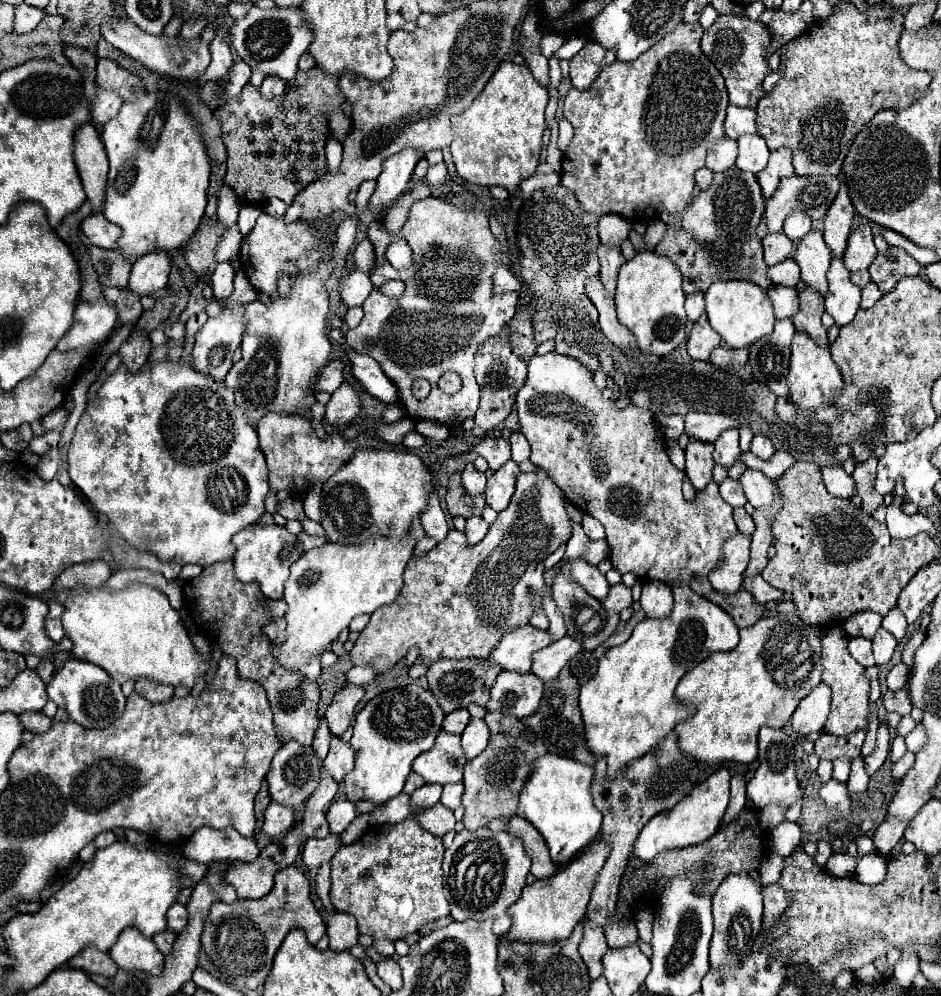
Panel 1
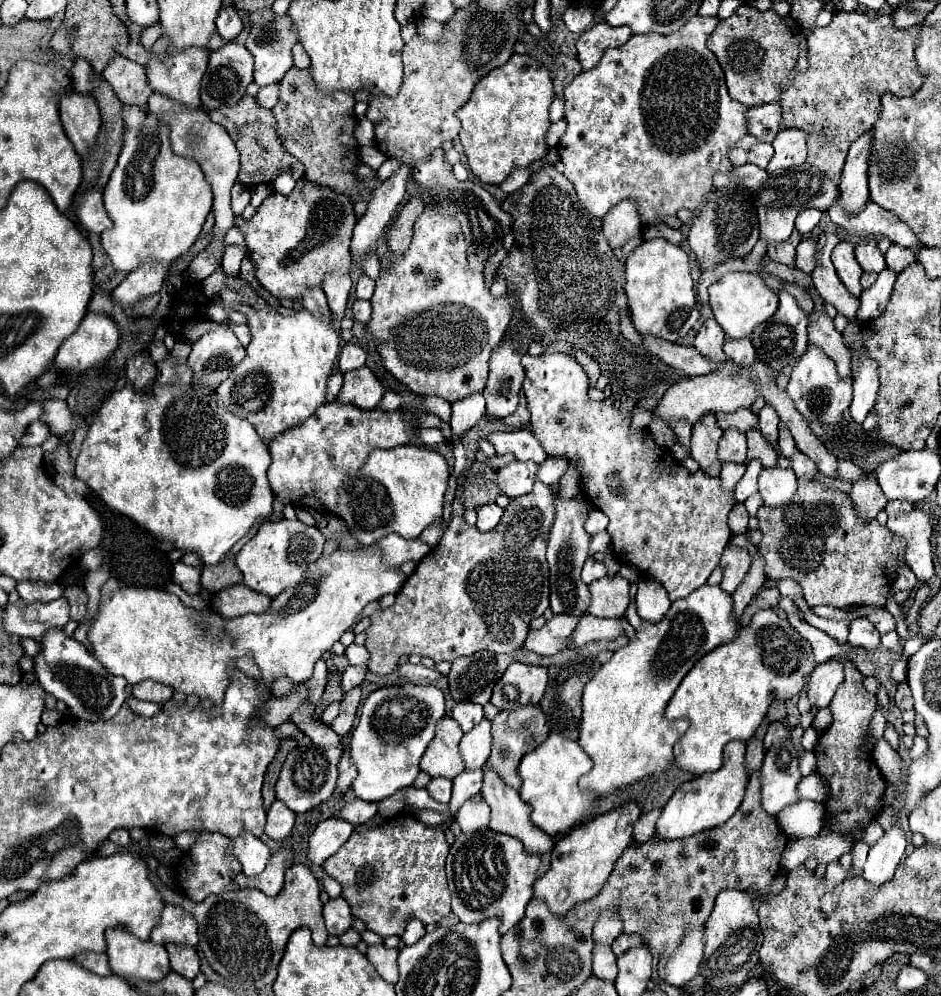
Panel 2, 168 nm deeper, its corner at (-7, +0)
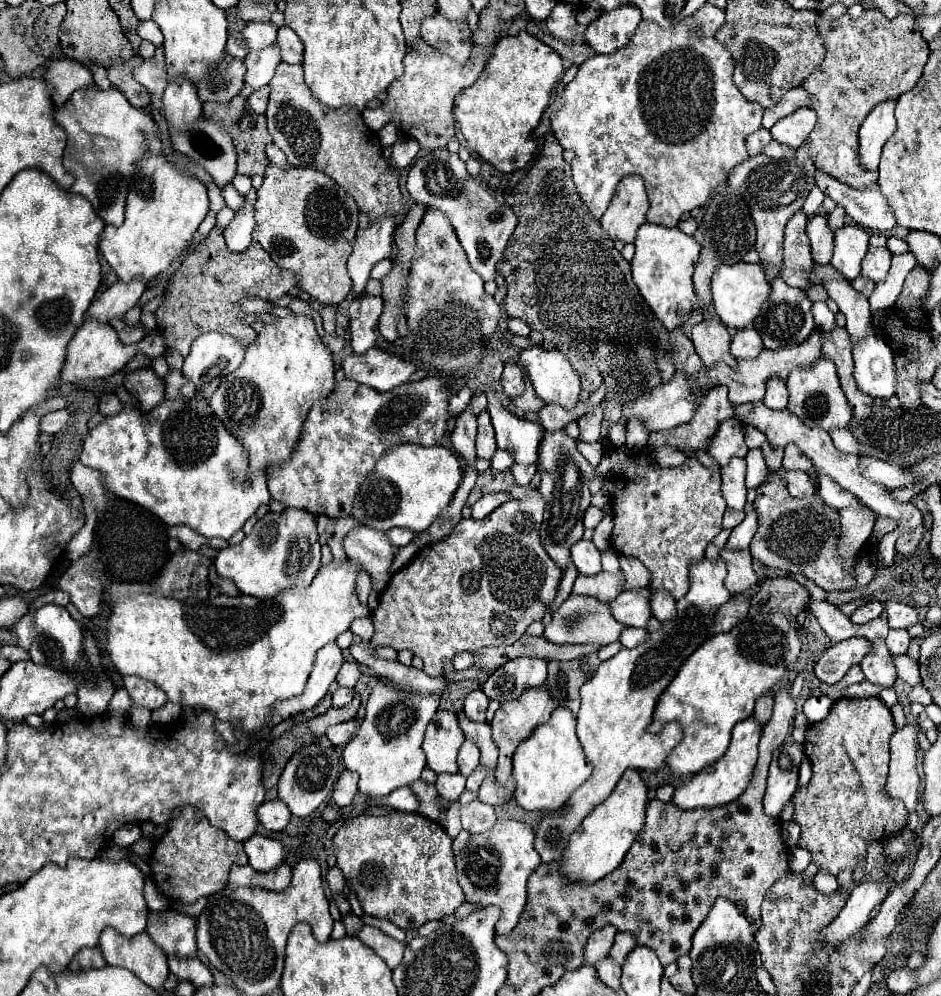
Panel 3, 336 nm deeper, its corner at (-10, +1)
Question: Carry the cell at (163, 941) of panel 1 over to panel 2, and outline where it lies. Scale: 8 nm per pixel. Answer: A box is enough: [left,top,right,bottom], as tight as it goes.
[165,944,199,980]

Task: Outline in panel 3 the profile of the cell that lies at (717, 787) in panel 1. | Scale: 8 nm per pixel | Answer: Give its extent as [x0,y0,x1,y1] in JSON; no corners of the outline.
[672,717,762,811]

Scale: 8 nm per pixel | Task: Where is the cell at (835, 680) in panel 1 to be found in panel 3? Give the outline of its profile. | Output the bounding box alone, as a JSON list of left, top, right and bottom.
[792,697,908,875]

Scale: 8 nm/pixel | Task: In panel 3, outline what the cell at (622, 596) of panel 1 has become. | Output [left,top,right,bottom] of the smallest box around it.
[574,573,624,603]

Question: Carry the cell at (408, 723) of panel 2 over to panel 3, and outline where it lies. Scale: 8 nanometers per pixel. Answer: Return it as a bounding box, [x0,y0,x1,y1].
[342,683,440,797]

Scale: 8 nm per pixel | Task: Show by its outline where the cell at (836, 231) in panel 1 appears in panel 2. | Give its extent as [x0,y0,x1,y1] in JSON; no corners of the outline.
[839,130,873,214]

